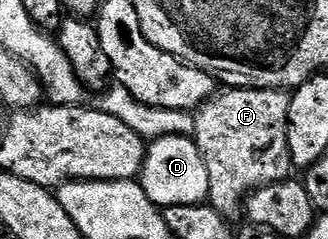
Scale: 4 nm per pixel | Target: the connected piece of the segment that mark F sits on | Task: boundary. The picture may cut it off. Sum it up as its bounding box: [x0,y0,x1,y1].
[192,88,292,218]

